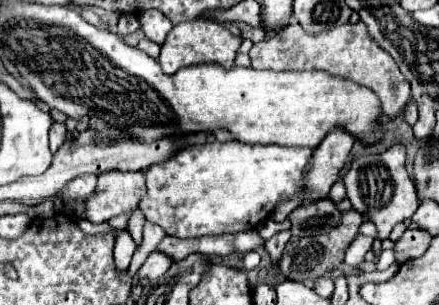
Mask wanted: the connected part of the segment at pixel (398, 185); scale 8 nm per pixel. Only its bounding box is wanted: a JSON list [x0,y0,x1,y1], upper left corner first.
[343,145,419,239]

